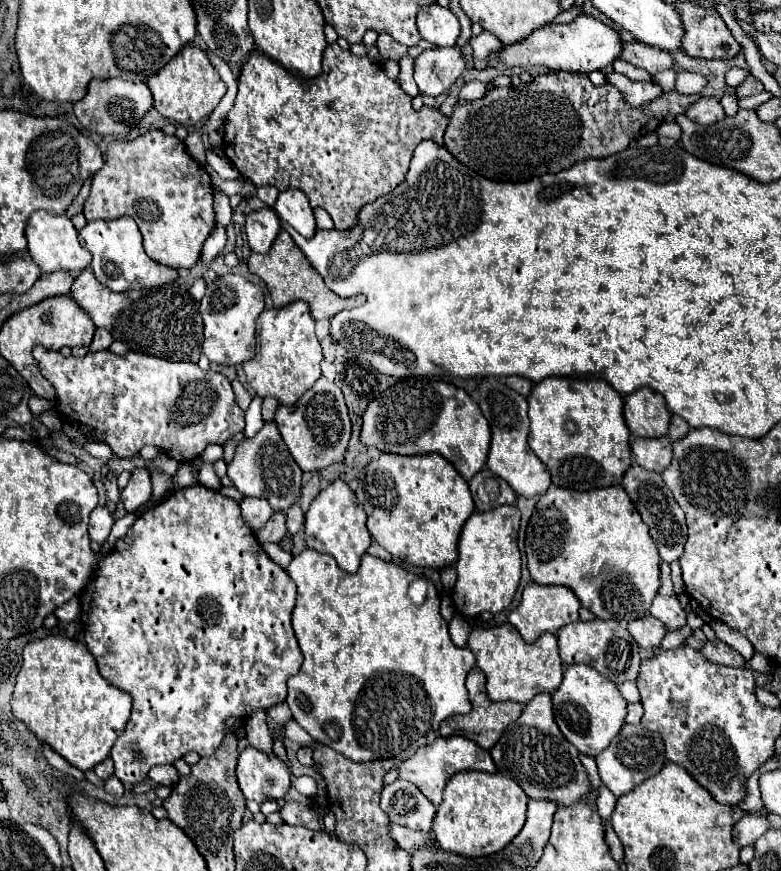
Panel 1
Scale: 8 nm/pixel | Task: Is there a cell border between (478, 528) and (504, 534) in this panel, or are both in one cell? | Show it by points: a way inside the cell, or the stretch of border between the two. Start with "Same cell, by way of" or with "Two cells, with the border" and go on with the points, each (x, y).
Same cell, by way of (491, 527)

